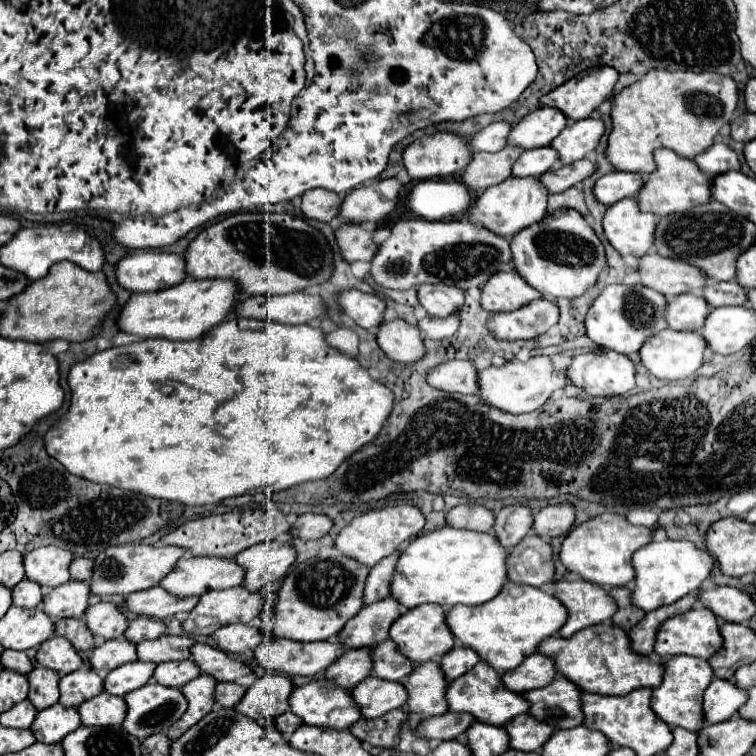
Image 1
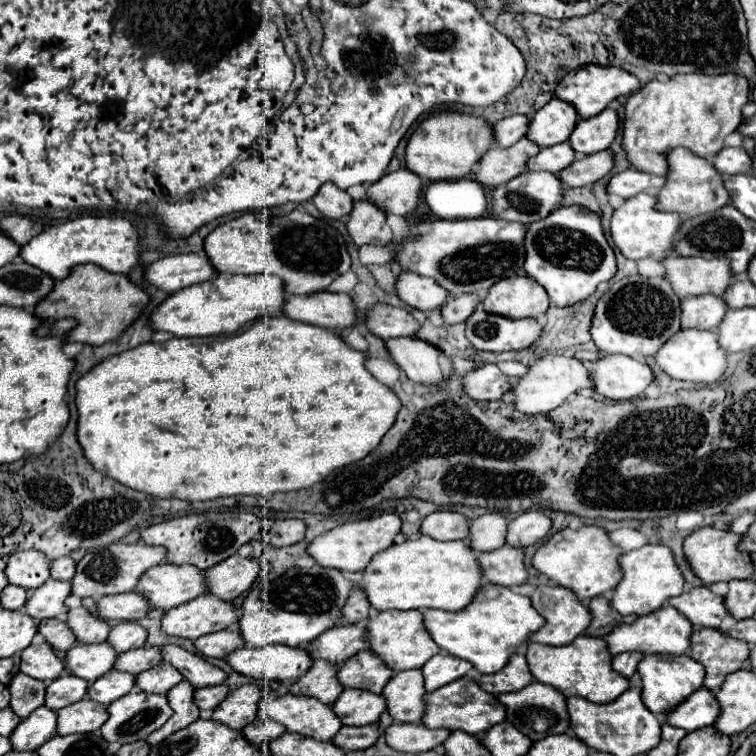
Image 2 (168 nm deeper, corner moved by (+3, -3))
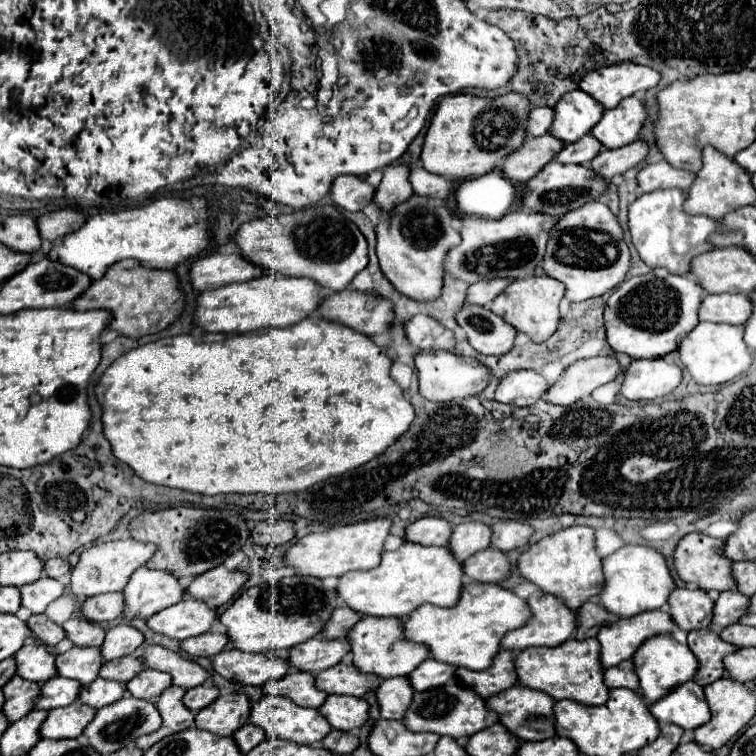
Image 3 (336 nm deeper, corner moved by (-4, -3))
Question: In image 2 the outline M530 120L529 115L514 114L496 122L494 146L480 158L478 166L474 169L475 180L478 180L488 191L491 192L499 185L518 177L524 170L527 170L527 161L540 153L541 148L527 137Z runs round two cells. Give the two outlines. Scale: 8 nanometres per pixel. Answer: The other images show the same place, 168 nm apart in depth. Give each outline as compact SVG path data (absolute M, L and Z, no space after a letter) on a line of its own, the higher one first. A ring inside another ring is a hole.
M514 114L496 122L494 145L499 148L515 145L519 139L527 136L530 120L531 116L529 115Z
M527 136L508 148L494 145L480 158L474 169L475 180L491 192L527 170L527 161L540 151L541 148Z

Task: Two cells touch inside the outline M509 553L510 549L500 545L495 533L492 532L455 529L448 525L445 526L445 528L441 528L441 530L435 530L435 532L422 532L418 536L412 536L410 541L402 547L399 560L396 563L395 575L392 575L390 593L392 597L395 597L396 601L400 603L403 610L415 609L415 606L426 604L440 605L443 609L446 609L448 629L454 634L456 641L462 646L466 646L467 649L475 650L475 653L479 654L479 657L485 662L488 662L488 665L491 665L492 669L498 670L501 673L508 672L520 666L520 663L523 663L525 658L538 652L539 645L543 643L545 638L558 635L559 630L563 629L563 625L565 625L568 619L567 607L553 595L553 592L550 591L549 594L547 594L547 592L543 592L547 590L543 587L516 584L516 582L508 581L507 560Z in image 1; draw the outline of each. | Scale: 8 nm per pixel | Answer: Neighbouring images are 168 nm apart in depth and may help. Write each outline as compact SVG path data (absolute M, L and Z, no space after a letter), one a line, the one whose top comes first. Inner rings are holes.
M445 526L435 532L412 536L401 549L392 575L390 593L403 610L434 604L443 609L455 605L478 606L495 598L508 582L510 549L500 545L495 533L455 529Z
M505 582L499 594L495 598L478 604L478 606L455 605L446 611L446 622L448 629L454 634L456 641L467 649L475 650L492 669L501 673L508 672L520 666L524 659L531 654L538 652L539 645L543 643L545 638L558 635L559 630L563 629L563 625L567 622L567 607L561 603L553 592L543 592L547 590L543 587L528 586L526 584L516 584L516 582Z

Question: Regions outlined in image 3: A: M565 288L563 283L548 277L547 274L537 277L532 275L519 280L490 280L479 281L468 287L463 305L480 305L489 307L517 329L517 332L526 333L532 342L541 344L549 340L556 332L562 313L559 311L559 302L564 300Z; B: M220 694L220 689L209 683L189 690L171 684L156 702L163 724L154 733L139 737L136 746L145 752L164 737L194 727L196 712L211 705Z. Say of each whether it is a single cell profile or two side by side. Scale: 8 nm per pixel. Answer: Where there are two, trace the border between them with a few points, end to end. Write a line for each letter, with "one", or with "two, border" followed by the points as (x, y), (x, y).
A: two, border (510, 281), (489, 303), (489, 306)
B: two, border (187, 689), (182, 697), (182, 702), (195, 712)

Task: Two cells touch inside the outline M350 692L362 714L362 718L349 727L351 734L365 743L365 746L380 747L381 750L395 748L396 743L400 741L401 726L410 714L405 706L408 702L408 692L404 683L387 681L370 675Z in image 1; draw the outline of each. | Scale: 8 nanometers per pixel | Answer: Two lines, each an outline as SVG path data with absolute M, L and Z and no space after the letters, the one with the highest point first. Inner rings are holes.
M375 675L359 682L350 692L364 718L378 718L408 702L404 683L383 680Z
M407 707L396 708L378 718L364 718L349 727L351 734L359 738L365 746L391 749L400 741L401 726L406 722L410 711Z

